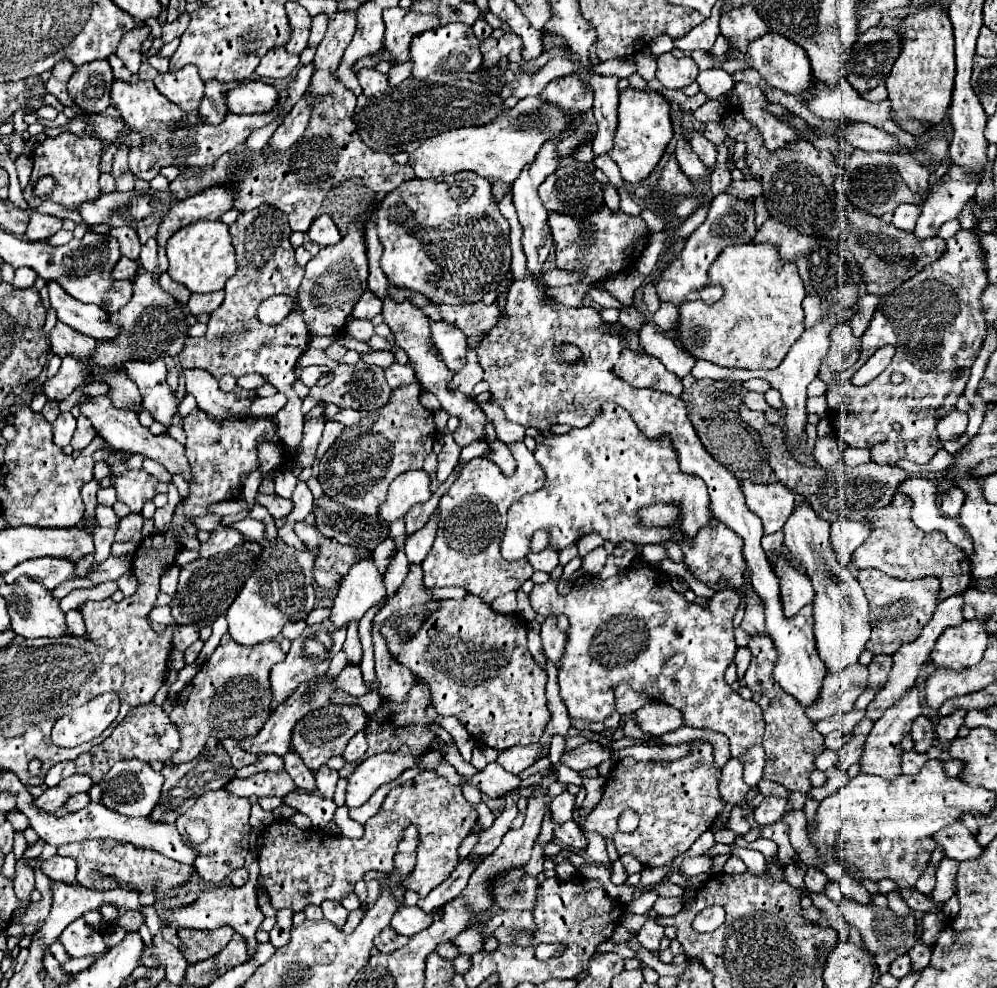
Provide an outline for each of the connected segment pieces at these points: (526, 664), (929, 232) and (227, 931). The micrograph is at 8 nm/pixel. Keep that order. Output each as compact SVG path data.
M466 596L466 600L444 600L440 610L434 612L434 616L430 616L430 620L426 620L426 624L420 628L420 632L412 638L412 640L398 640L398 632L394 632L394 620L388 620L384 626L382 626L382 632L386 632L386 636L390 636L390 648L394 648L394 656L398 656L398 660L402 660L402 664L406 664L416 676L424 678L428 684L430 684L430 690L432 690L432 704L436 708L436 712L440 716L456 716L464 726L466 730L480 742L484 742L486 746L490 748L496 748L496 750L508 750L512 746L530 746L530 744L536 744L536 736L540 736L550 720L550 710L548 710L548 700L546 700L546 682L548 682L548 676L546 672L536 664L536 660L532 658L532 654L528 652L528 646L526 646L526 630L528 630L528 624L524 618L516 616L516 614L496 614L490 606L486 606L482 600L478 600L476 596Z
M952 164L922 204L922 214L914 230L916 238L932 238L944 222L958 218L964 204L974 196L980 178L980 174L966 172L964 168Z
M222 926L218 930L178 930L180 940L184 946L180 948L188 960L188 964L196 964L200 960L206 960L210 956L216 956L234 936L234 930L230 926Z

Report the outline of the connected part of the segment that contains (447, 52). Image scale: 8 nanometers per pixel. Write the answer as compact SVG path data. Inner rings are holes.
M444 24L414 36L410 44L410 54L414 62L412 78L440 82L440 84L462 78L462 74L470 74L482 64L480 42L474 36L472 26L466 26L466 24Z

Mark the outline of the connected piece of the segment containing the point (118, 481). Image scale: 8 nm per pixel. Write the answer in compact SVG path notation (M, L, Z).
M144 468L126 470L118 474L112 482L112 488L118 492L118 500L128 504L132 512L140 512L142 506L156 496L158 480L148 474Z

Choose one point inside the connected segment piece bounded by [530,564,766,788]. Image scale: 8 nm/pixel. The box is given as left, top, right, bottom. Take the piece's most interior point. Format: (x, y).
(634, 627)

